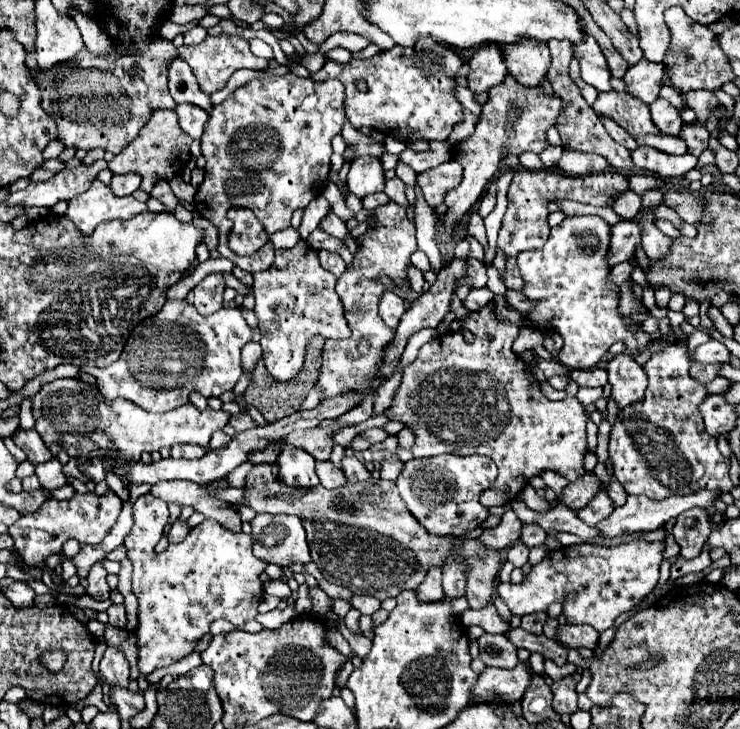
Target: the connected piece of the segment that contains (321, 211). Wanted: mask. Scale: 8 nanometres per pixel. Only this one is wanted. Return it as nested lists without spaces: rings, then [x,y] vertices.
[[[320,194],[318,198],[314,198],[306,208],[304,208],[304,218],[302,218],[302,224],[300,224],[300,236],[308,236],[312,230],[318,228],[320,220],[328,214],[330,210],[330,204],[328,200]]]

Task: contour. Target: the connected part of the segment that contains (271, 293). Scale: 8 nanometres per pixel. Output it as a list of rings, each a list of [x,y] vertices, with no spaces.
[[[298,242],[290,250],[276,250],[276,260],[268,270],[254,274],[254,314],[262,332],[262,358],[276,380],[290,380],[302,368],[306,342],[314,334],[322,338],[348,338],[350,326],[344,318],[340,296],[334,290],[336,276],[318,264],[316,250],[308,242]]]

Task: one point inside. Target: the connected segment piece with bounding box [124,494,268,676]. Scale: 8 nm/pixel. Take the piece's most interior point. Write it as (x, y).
(213, 574)

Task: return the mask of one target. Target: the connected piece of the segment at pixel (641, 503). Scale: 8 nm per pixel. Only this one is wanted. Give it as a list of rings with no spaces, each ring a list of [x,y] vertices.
[[[700,490],[700,492],[688,494],[688,496],[670,496],[670,498],[664,498],[664,500],[650,500],[646,496],[628,496],[624,506],[618,506],[606,520],[598,522],[598,530],[606,538],[614,538],[614,536],[622,536],[622,534],[632,534],[632,532],[656,530],[656,528],[664,526],[670,518],[676,518],[682,512],[686,512],[688,508],[694,508],[694,506],[712,508],[712,502],[718,496],[720,496],[720,492],[708,492],[708,490]]]

